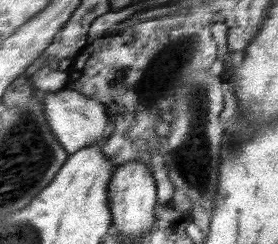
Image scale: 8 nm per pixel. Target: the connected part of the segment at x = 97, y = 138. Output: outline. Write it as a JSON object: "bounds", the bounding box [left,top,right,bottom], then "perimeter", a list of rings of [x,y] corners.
{"bounds":[42,87,108,155],"perimeter":[[[69,87],[45,93],[42,101],[45,106],[46,121],[49,122],[50,129],[53,130],[54,135],[61,142],[62,149],[66,149],[68,155],[86,148],[88,145],[108,139],[103,135],[108,127],[108,115],[102,102]]]}

